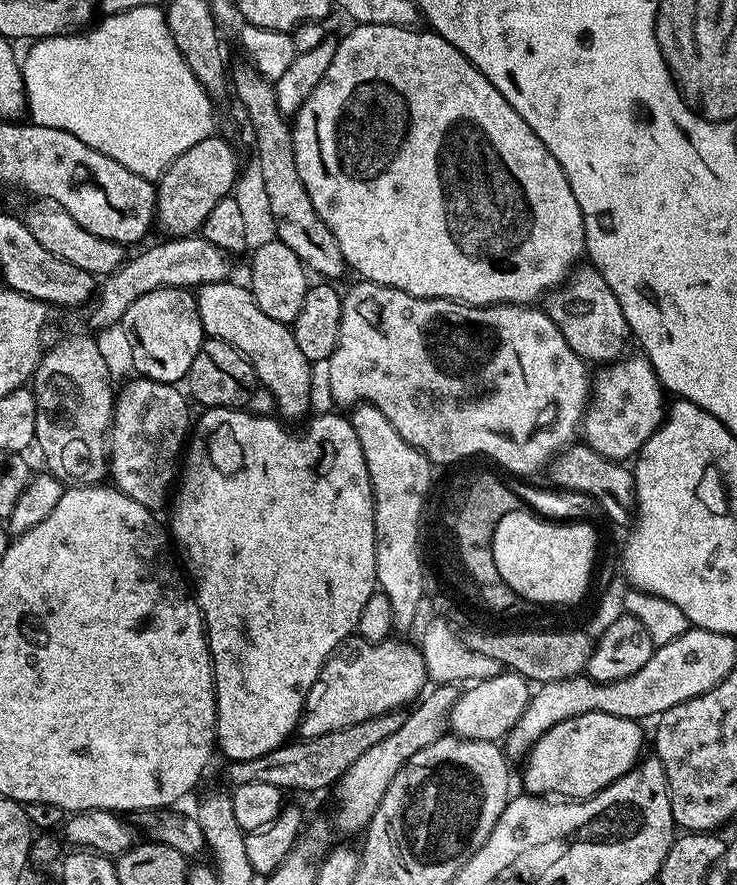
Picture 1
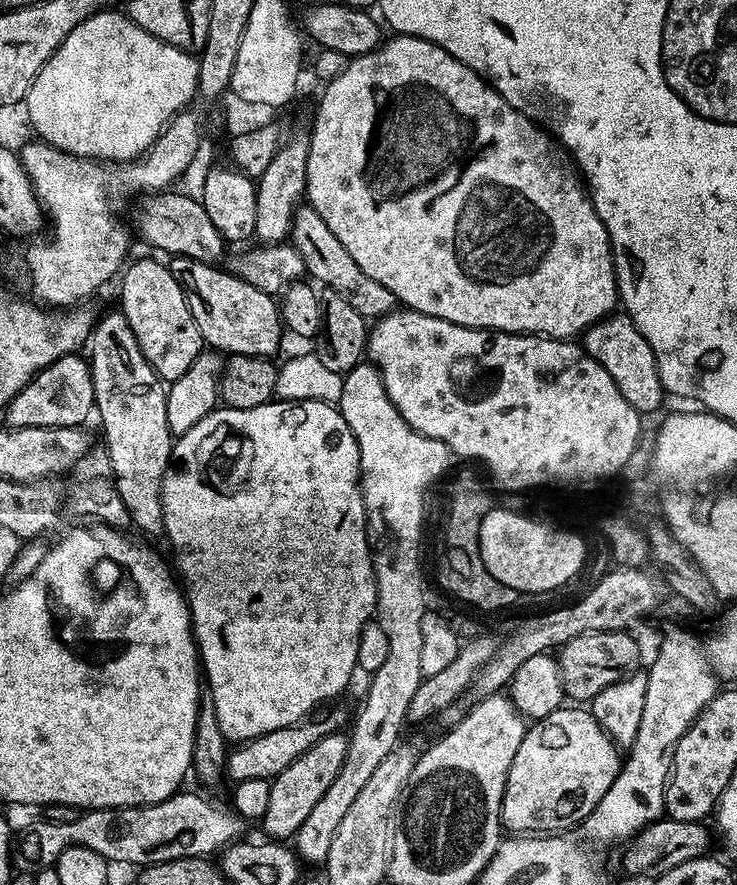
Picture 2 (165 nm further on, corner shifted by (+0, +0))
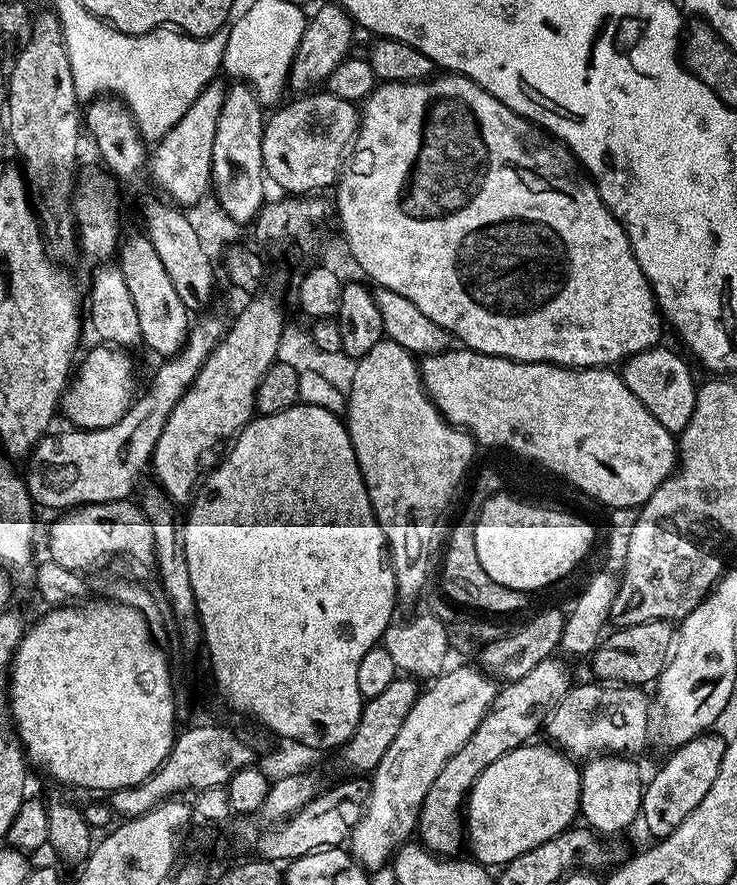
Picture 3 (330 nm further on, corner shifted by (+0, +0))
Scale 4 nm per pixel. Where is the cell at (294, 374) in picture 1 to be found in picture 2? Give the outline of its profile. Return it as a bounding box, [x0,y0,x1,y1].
[167,256,282,357]

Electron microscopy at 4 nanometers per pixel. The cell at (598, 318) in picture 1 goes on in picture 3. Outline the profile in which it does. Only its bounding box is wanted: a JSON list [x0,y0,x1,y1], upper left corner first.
[622,346,697,434]

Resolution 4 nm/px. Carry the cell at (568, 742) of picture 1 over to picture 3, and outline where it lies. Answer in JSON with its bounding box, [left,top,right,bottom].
[466,742,581,866]

